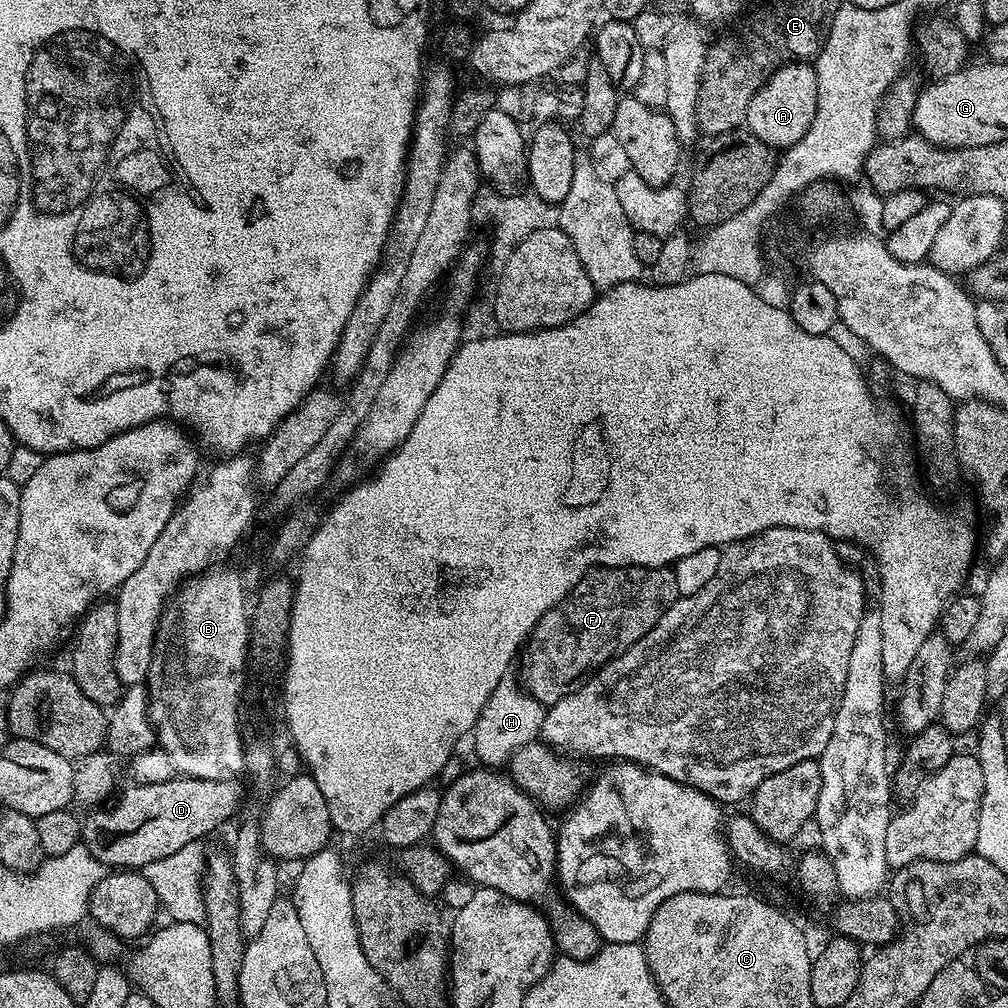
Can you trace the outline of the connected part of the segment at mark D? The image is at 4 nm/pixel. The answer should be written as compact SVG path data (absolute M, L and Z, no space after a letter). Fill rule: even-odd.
M180 774L175 780L136 784L121 794L113 808L105 807L104 813L93 811L96 813L83 821L82 842L109 869L143 870L150 862L182 850L182 846L203 841L203 836L226 823L244 800L244 788L238 781L199 780Z

